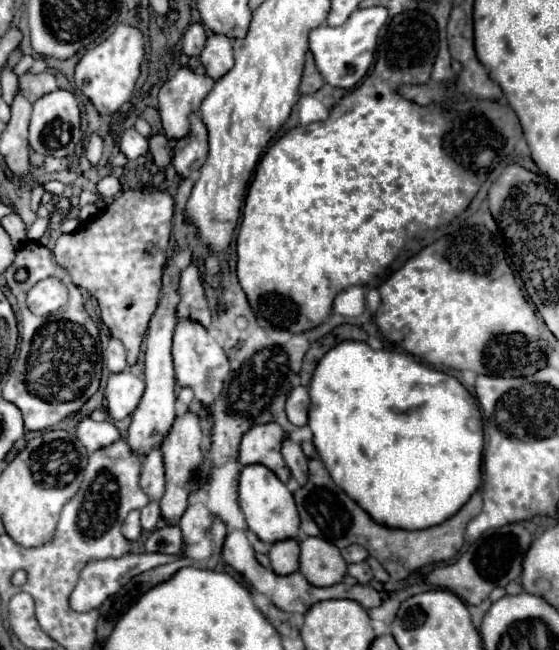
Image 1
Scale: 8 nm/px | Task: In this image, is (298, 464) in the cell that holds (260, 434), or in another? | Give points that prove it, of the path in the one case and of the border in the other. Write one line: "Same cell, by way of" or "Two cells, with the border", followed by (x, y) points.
Two cells, with the border (288, 438), (283, 443), (281, 453), (283, 454), (286, 464), (289, 466), (292, 475), (292, 481)

